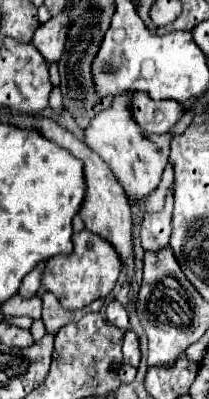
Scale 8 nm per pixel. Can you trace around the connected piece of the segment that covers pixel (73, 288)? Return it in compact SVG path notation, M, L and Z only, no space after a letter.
M82 230L80 234L72 236L74 252L70 256L54 256L46 262L46 268L42 272L42 286L46 292L52 292L64 310L82 310L84 306L92 304L98 298L106 298L108 292L114 288L122 262L118 260L118 254L106 240L100 236L94 236L88 230Z

